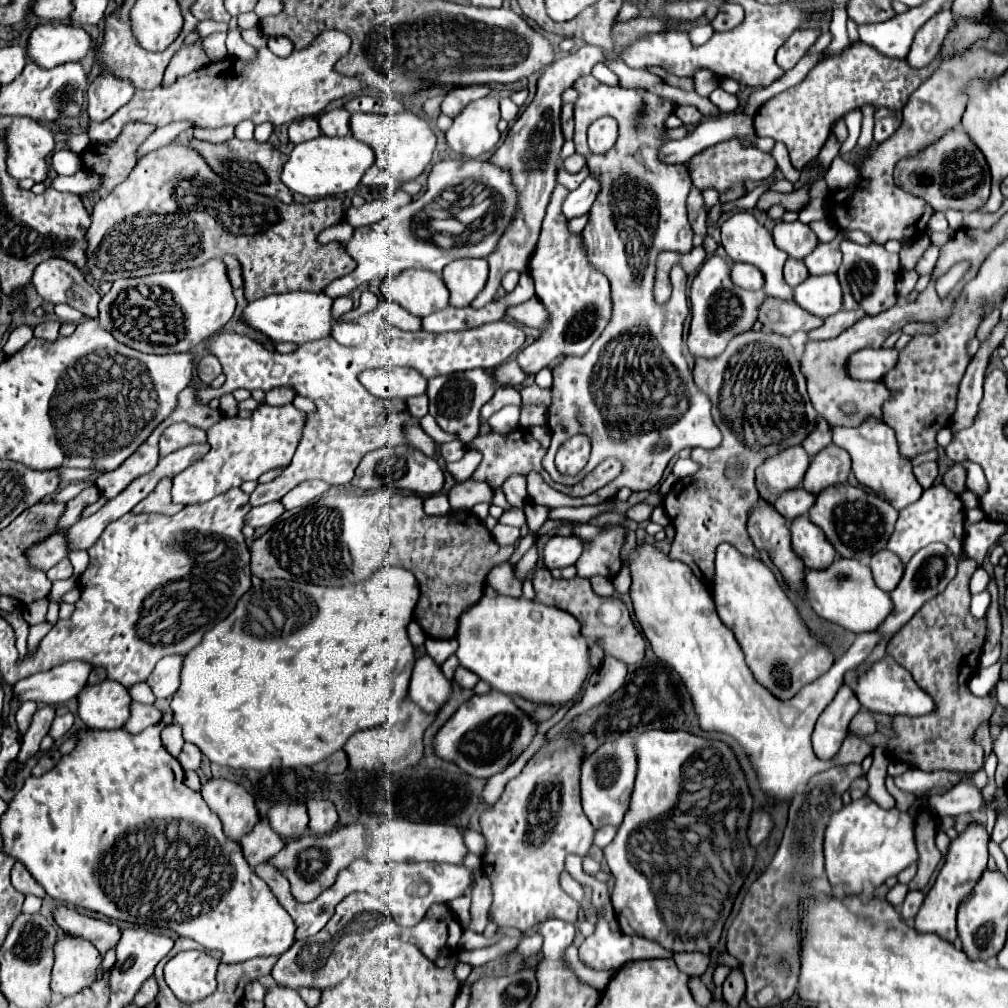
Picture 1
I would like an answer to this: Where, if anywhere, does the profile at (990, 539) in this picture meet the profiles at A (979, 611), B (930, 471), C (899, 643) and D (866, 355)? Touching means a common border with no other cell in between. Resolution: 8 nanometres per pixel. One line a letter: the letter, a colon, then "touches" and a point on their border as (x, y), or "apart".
A: apart
B: apart
C: touches (974, 559)
D: apart

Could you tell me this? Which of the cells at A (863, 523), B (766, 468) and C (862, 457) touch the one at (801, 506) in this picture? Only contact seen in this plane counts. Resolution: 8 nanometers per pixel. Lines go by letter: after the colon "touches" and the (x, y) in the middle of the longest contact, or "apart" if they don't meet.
A: touches (811, 506)
B: touches (785, 491)
C: apart

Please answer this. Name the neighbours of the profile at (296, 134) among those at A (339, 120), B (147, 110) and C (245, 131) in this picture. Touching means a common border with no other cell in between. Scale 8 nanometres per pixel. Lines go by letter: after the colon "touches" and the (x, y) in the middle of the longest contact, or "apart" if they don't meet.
A: touches (318, 125)
B: touches (302, 118)
C: apart

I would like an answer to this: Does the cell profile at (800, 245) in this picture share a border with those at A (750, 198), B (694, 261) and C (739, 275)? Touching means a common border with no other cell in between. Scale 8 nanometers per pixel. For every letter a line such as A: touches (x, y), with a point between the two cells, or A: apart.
A: apart
B: apart
C: apart

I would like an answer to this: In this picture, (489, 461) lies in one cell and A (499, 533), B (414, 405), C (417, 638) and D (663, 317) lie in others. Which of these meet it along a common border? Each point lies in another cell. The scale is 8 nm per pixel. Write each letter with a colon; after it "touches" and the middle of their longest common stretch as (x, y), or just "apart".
A: apart
B: apart
C: apart
D: touches (542, 461)

